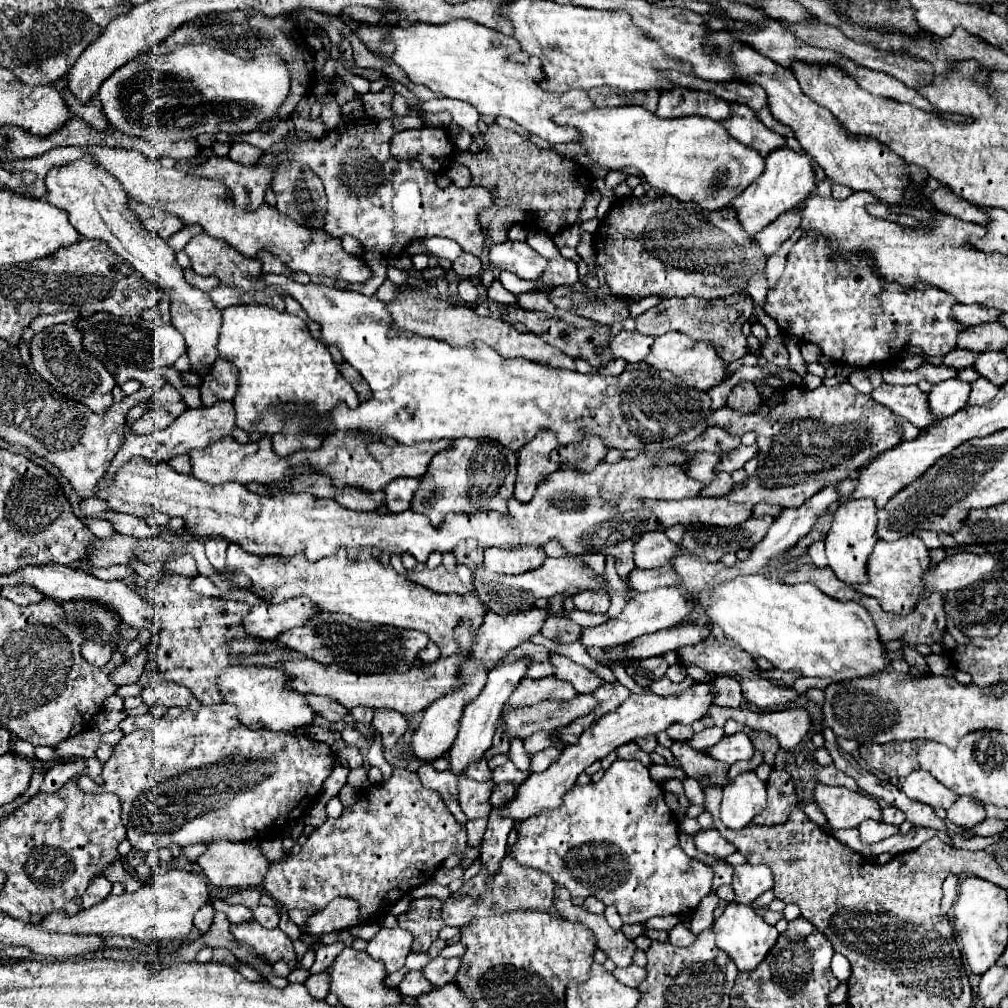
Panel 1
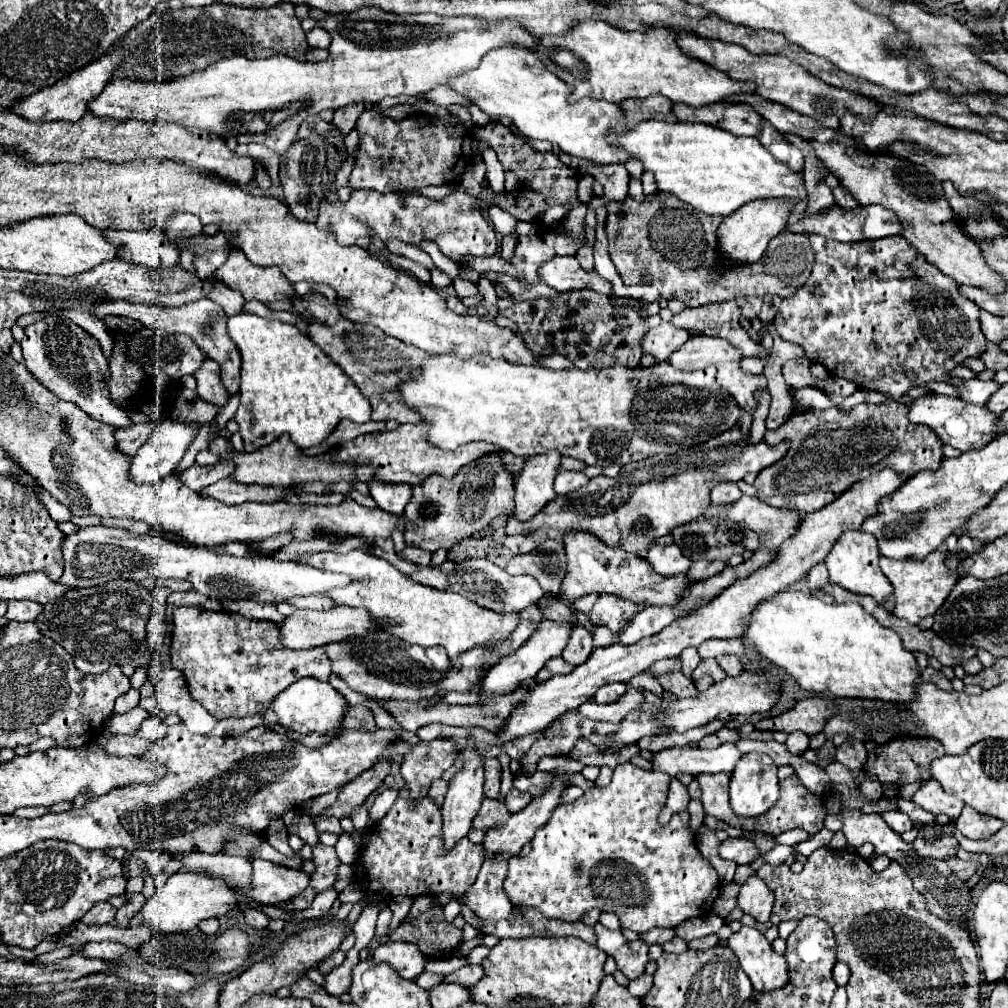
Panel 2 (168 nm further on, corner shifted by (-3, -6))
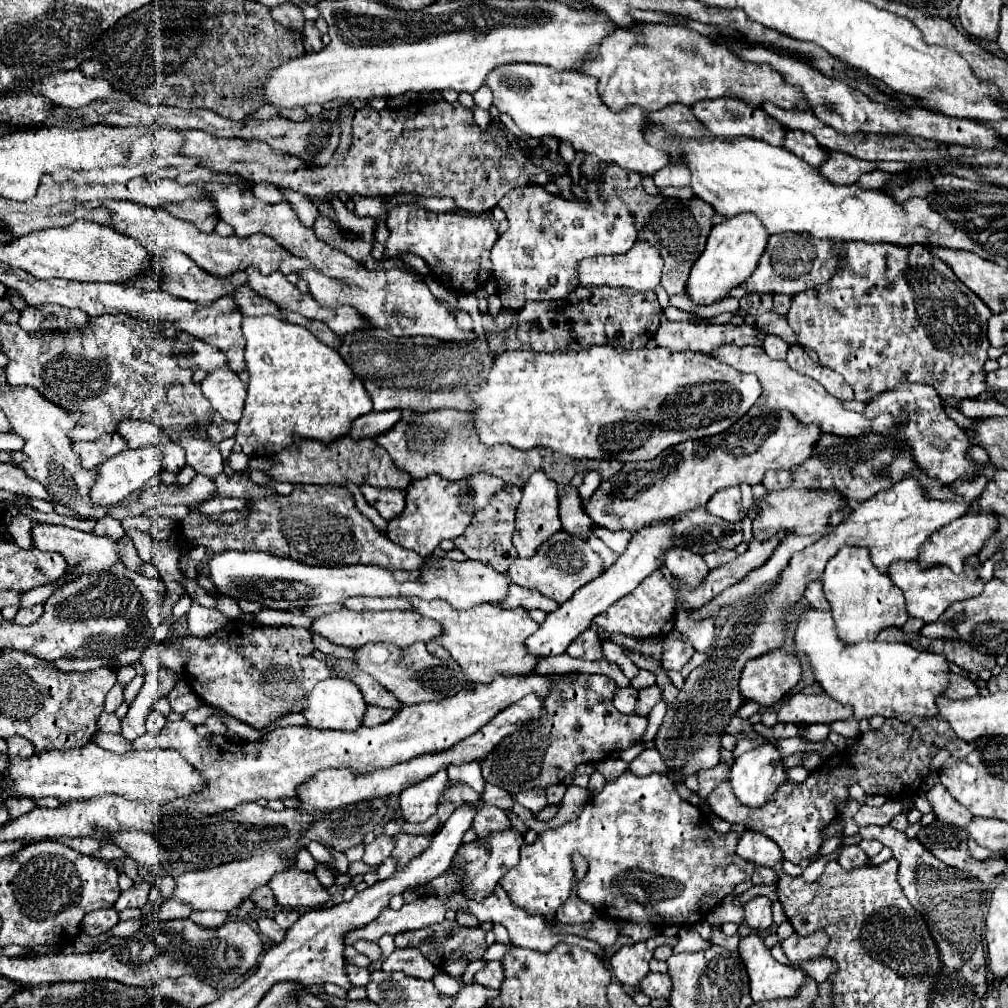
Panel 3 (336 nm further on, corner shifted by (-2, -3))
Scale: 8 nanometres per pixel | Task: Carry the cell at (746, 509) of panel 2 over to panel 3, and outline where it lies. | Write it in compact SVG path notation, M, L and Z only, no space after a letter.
M783 489L771 491L763 499L755 501L757 517L753 519L753 537L757 541L767 541L779 533L797 533L797 535L815 535L823 533L829 513L841 509L847 501L835 491L797 491L797 489Z

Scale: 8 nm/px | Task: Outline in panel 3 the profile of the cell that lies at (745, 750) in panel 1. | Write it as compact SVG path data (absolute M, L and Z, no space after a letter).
M645 749L637 759L633 759L629 763L631 773L635 775L649 775L649 773L667 773L667 775L675 775L677 769L667 765L667 761L663 757L659 757L657 749Z

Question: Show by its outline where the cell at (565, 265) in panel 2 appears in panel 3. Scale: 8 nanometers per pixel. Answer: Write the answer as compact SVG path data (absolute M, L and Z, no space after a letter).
M637 241L631 251L623 255L605 255L605 257L589 257L577 263L577 283L581 287L631 287L635 291L647 291L655 289L661 279L661 269L663 269L663 259L655 247L649 243Z

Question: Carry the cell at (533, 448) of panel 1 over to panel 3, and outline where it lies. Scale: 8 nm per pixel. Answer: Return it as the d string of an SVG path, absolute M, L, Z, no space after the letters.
M535 471L527 485L523 487L523 499L517 507L517 527L513 535L513 545L519 553L519 557L531 557L535 555L537 547L553 533L561 529L561 521L557 515L557 483L551 483L551 479L545 477L543 471Z

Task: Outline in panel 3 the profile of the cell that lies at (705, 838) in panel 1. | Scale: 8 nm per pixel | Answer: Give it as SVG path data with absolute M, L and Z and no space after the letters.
M749 829L739 837L735 851L739 857L749 859L755 865L771 867L775 861L783 861L781 849L771 839L767 839L765 835L759 835L755 831L749 831Z

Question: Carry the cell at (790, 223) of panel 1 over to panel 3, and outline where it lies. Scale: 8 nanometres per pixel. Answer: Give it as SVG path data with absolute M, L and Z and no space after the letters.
M827 149L827 159L819 167L819 173L829 183L835 183L835 185L853 185L859 179L859 175L863 175L867 171L873 171L873 169L875 169L875 163L861 161L861 159L855 159L851 155Z

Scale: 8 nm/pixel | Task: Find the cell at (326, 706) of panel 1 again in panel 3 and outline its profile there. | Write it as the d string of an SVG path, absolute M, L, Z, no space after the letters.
M367 707L363 715L363 725L381 725L387 723L397 711L393 709L379 709L379 707Z

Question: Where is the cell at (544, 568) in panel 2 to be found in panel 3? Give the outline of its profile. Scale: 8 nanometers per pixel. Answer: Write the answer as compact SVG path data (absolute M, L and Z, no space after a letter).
M551 539L551 541L541 543L539 551L531 559L517 557L511 563L507 573L513 583L517 583L521 587L537 589L543 595L555 599L557 603L565 603L565 599L569 599L579 587L583 587L585 583L589 583L591 579L595 579L601 573L601 559L581 539L573 539L573 543L569 539L563 539L563 541Z

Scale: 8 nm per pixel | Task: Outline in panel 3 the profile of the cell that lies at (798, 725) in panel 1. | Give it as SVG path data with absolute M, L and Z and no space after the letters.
M819 683L809 685L809 691L799 691L791 695L777 711L779 723L795 723L795 725L813 725L813 723L833 723L853 717L851 705L843 705L831 699Z

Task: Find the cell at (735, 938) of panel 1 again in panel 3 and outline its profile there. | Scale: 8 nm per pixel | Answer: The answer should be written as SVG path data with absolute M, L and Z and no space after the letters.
M757 933L741 937L739 955L747 967L751 997L755 1003L779 997L793 997L803 985L803 971L775 961Z

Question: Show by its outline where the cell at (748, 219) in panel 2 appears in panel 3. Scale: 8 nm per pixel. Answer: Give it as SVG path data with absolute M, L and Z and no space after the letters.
M739 213L735 217L725 219L723 223L713 225L711 235L707 239L707 247L691 269L687 281L687 295L697 305L711 305L721 301L733 287L741 285L755 271L759 257L765 251L767 239L767 227L763 227L763 221L753 213Z

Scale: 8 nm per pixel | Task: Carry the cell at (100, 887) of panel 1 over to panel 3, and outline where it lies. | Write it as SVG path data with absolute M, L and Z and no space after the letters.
M95 909L85 915L81 923L81 931L87 935L101 935L109 931L113 925L117 925L119 915L113 909Z

